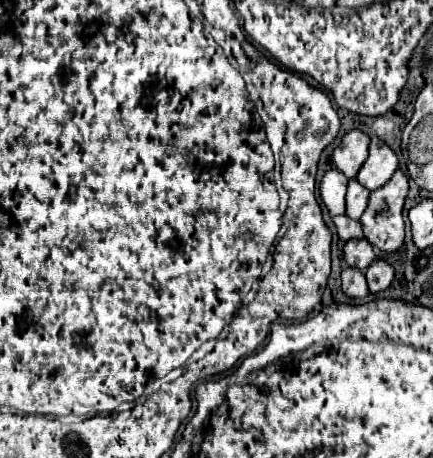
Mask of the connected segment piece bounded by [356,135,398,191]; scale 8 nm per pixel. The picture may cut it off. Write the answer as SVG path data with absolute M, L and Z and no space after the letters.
M372 135L370 141L370 155L364 161L360 173L356 175L356 179L370 191L378 189L384 185L384 181L388 181L392 177L392 173L398 169L398 157L396 153L390 149L390 145L386 141L382 141L380 137Z

